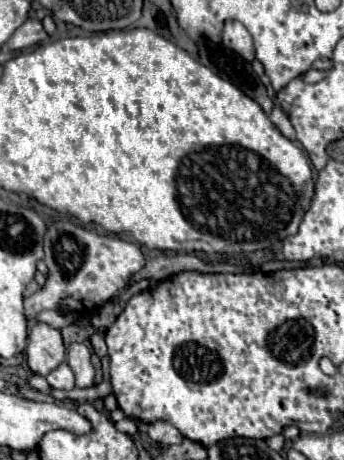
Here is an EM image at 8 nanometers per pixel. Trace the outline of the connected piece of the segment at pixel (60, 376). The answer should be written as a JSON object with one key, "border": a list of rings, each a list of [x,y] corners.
{"border":[[[61,363],[45,379],[53,389],[73,389],[75,387],[75,377],[73,377],[73,371],[67,363]]]}

